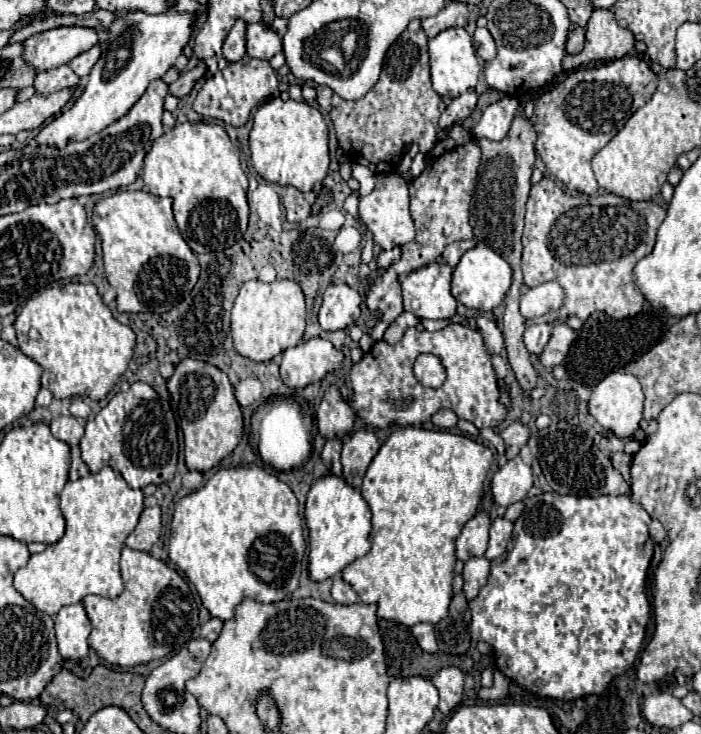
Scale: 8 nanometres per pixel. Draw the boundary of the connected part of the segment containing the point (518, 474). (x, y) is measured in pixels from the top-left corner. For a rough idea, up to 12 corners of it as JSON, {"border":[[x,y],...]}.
{"border":[[510,459],[492,477],[494,503],[524,501],[532,469]]}

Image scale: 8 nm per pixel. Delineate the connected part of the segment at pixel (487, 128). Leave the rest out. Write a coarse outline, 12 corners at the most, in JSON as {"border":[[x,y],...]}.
{"border":[[516,97],[492,103],[474,137],[502,141],[520,107]]}

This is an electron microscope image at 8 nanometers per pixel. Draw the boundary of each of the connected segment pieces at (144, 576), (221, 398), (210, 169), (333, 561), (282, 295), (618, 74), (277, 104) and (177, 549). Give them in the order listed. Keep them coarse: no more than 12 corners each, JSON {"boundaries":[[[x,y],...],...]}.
{"boundaries":[[[122,549],[124,593],[82,599],[90,647],[118,667],[192,639],[198,603],[150,553]],[[192,357],[178,397],[186,465],[210,471],[236,449],[243,416],[224,371]],[[180,123],[142,169],[194,253],[248,225],[248,179],[220,123]],[[342,477],[306,501],[308,577],[324,581],[370,549],[372,513]],[[246,281],[232,307],[242,357],[270,361],[304,335],[294,281]],[[626,55],[542,93],[536,153],[572,191],[596,193],[592,157],[652,97]],[[276,97],[254,115],[262,179],[308,191],[328,173],[316,107]],[[258,465],[174,505],[170,561],[212,617],[298,587],[298,499]]]}

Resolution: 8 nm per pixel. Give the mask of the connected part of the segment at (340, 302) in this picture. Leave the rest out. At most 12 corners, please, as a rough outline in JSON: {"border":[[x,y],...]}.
{"border":[[332,283],[318,321],[324,331],[346,329],[360,317],[362,297]]}

